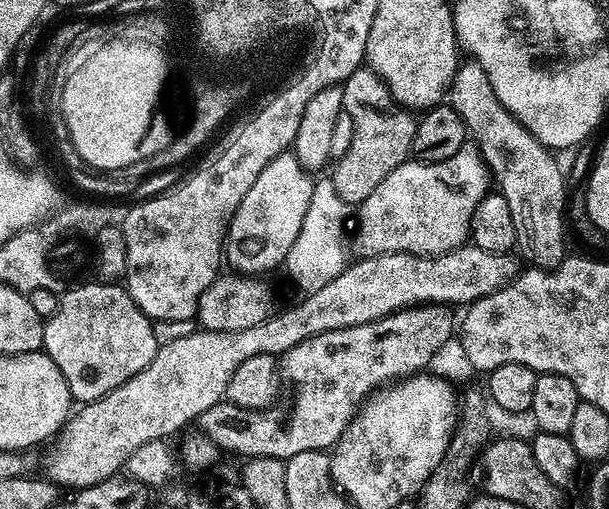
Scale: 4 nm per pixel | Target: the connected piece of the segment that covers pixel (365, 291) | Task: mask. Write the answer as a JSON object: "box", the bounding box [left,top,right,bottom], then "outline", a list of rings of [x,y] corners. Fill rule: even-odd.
{"box":[45,244,520,492],"outline":[[[467,244],[450,250],[447,254],[368,254],[359,257],[359,262],[351,261],[346,270],[340,272],[318,291],[305,295],[299,306],[290,306],[287,310],[279,309],[265,318],[260,324],[243,330],[207,330],[195,329],[193,334],[171,338],[159,345],[156,356],[136,376],[124,380],[120,388],[108,392],[95,402],[87,402],[79,412],[71,413],[67,423],[58,431],[49,447],[50,455],[46,458],[45,477],[59,488],[67,486],[70,492],[77,492],[89,486],[98,486],[115,477],[123,465],[129,463],[131,456],[140,448],[140,444],[161,442],[169,439],[169,434],[177,430],[185,431],[186,425],[197,423],[199,416],[208,412],[217,402],[226,398],[226,389],[232,380],[232,372],[244,364],[251,356],[287,354],[296,344],[305,338],[316,336],[320,332],[332,332],[336,328],[350,328],[380,320],[397,310],[407,310],[410,306],[427,304],[445,304],[451,308],[469,307],[471,302],[480,300],[497,290],[503,290],[520,273],[520,265],[513,253],[488,252],[484,248]]]}

